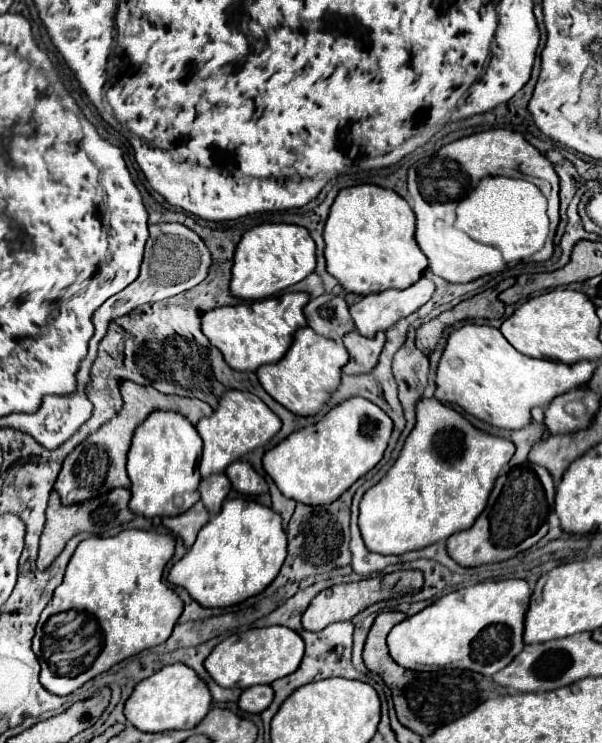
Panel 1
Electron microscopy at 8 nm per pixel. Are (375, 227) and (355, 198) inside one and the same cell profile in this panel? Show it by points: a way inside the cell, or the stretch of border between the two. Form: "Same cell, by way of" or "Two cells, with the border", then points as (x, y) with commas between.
Same cell, by way of (367, 211)

